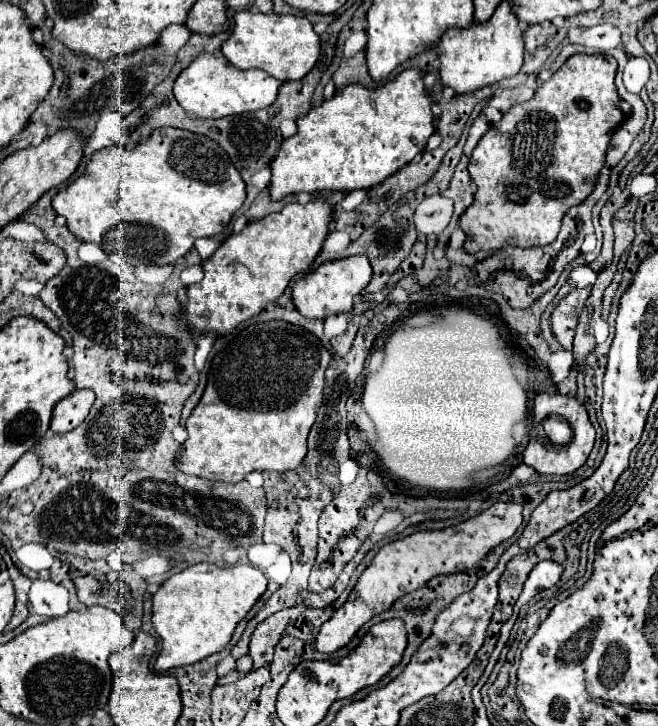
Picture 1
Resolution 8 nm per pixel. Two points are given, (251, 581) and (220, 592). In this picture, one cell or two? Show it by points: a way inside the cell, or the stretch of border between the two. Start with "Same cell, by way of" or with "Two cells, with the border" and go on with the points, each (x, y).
Same cell, by way of (236, 585)

